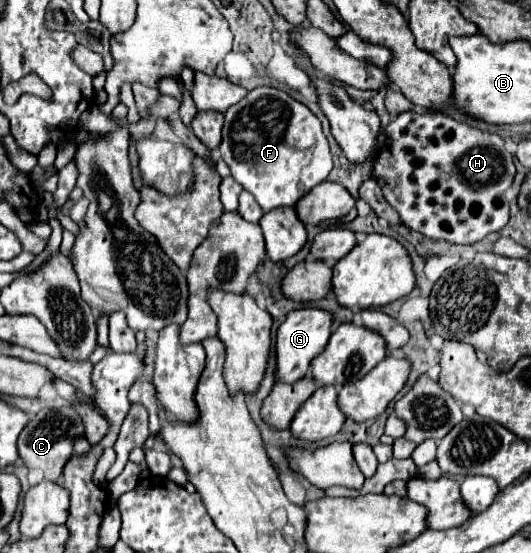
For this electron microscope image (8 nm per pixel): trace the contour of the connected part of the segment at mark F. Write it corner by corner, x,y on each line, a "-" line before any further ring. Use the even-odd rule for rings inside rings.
274,87
252,89
224,113
220,151
232,177
254,195
264,213
282,205
296,205
312,187
326,181
332,169
330,147
318,117

